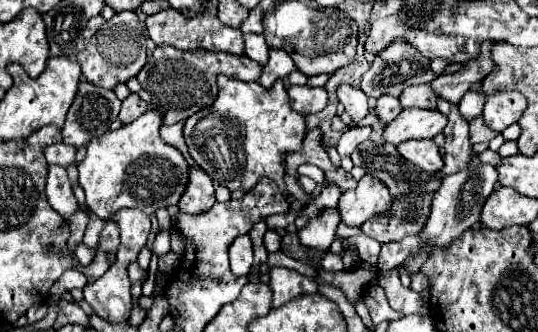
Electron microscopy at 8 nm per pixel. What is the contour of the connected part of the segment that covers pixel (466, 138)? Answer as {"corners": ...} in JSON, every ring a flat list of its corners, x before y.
{"corners":[[438,98,438,110,448,114,448,126,444,130,446,134,446,156,444,156,444,168,438,174,452,174,462,170,470,162,472,154,472,144,470,144,470,134,468,134,468,120,460,114,458,104,452,104,444,98]]}

